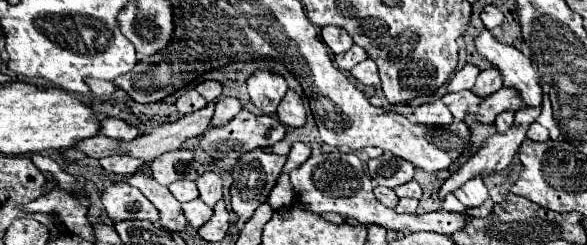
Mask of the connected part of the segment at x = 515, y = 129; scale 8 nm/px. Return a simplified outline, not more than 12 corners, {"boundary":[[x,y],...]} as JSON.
{"boundary":[[524,106],[504,136],[490,136],[440,188],[440,198],[482,172],[504,170],[540,108]]}

